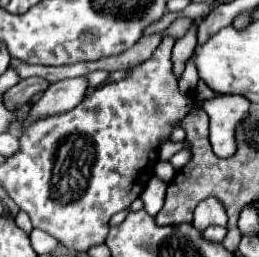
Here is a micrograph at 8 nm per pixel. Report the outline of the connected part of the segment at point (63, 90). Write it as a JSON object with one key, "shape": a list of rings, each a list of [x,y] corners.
{"shape":[[[85,76],[69,78],[69,80],[61,80],[61,82],[51,84],[45,90],[45,94],[39,98],[39,102],[33,106],[29,118],[23,122],[23,128],[27,128],[35,118],[53,116],[53,114],[71,110],[73,106],[77,106],[81,102],[87,88],[89,88],[89,82]]]}

